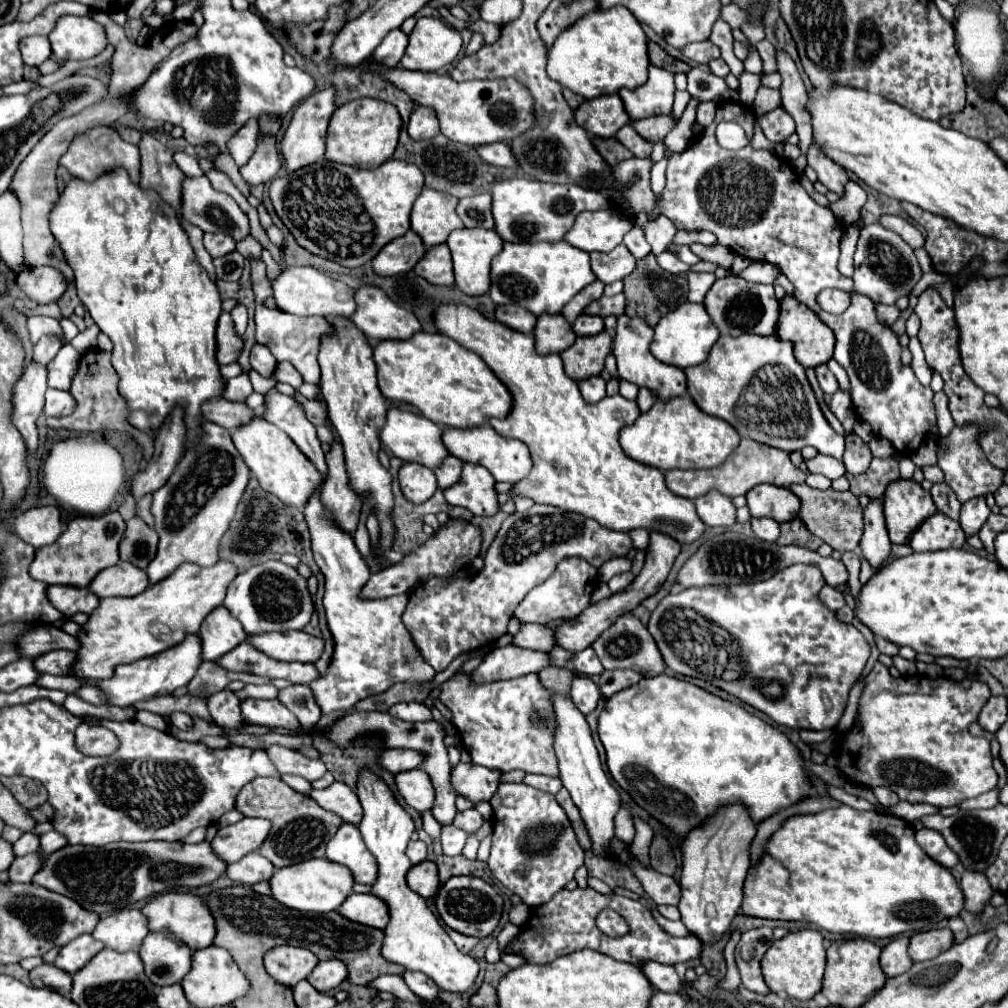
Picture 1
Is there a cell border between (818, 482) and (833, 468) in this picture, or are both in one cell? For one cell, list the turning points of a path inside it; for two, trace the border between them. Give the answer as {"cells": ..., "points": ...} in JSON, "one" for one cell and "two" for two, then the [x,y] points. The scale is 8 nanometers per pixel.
{"cells":"two","points":[[808,471],[809,473],[825,475],[825,477],[828,477],[832,481]]}

